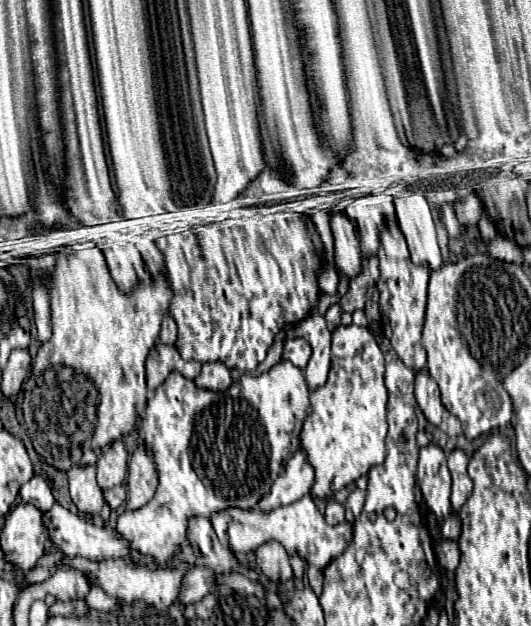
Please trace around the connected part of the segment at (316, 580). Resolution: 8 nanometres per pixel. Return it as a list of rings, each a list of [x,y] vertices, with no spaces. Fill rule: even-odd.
[[[309,566],[307,568],[307,578],[309,578],[309,586],[319,596],[321,590],[323,590],[323,572],[319,568],[315,568],[315,566]]]

